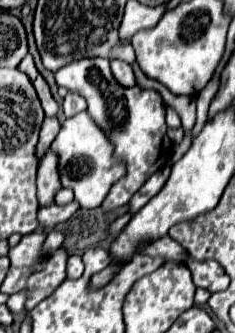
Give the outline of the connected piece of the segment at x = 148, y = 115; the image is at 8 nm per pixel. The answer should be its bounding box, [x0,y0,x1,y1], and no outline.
[55,57,171,211]

